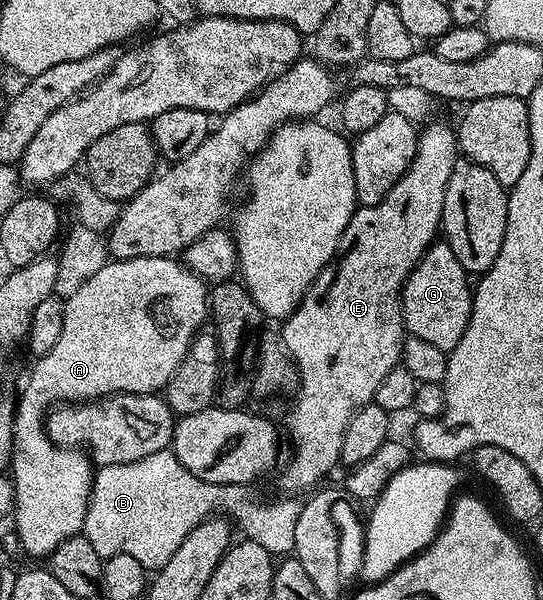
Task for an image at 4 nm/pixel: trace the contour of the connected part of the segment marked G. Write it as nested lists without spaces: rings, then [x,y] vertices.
[[[444,242],[431,244],[420,262],[406,277],[406,284],[402,288],[402,322],[405,331],[450,353],[456,342],[464,338],[464,330],[468,326],[474,301],[470,280],[471,277],[464,270],[464,266],[456,262],[452,246]]]

